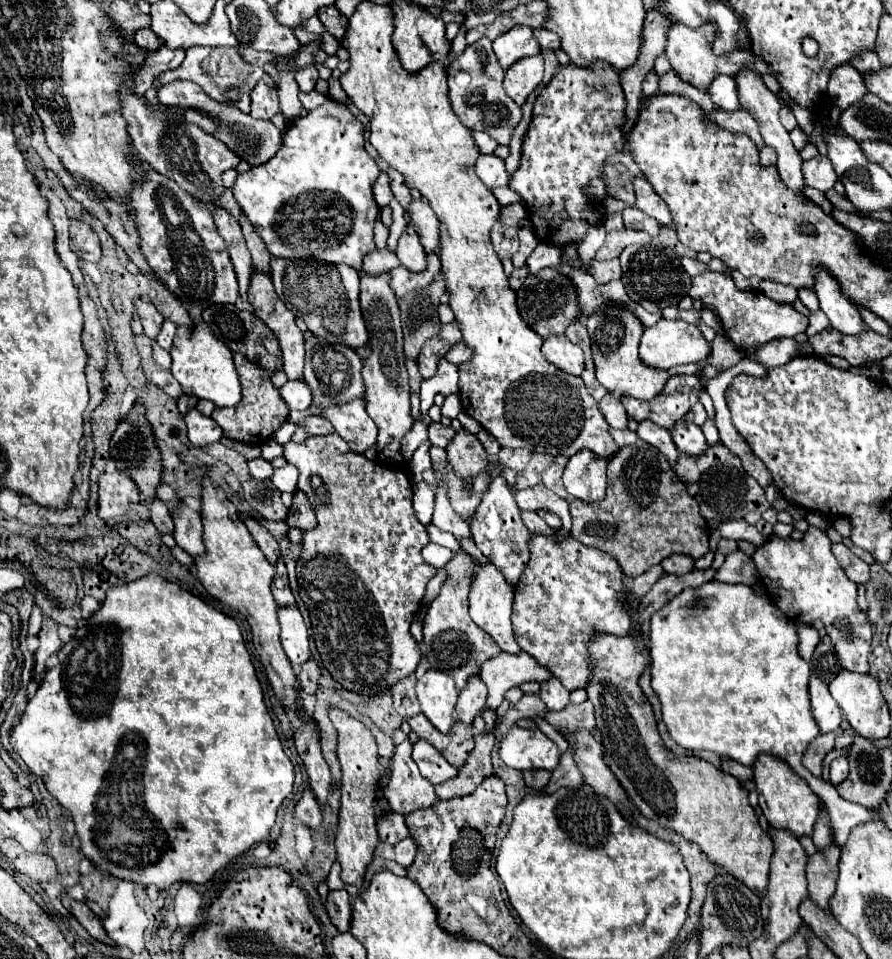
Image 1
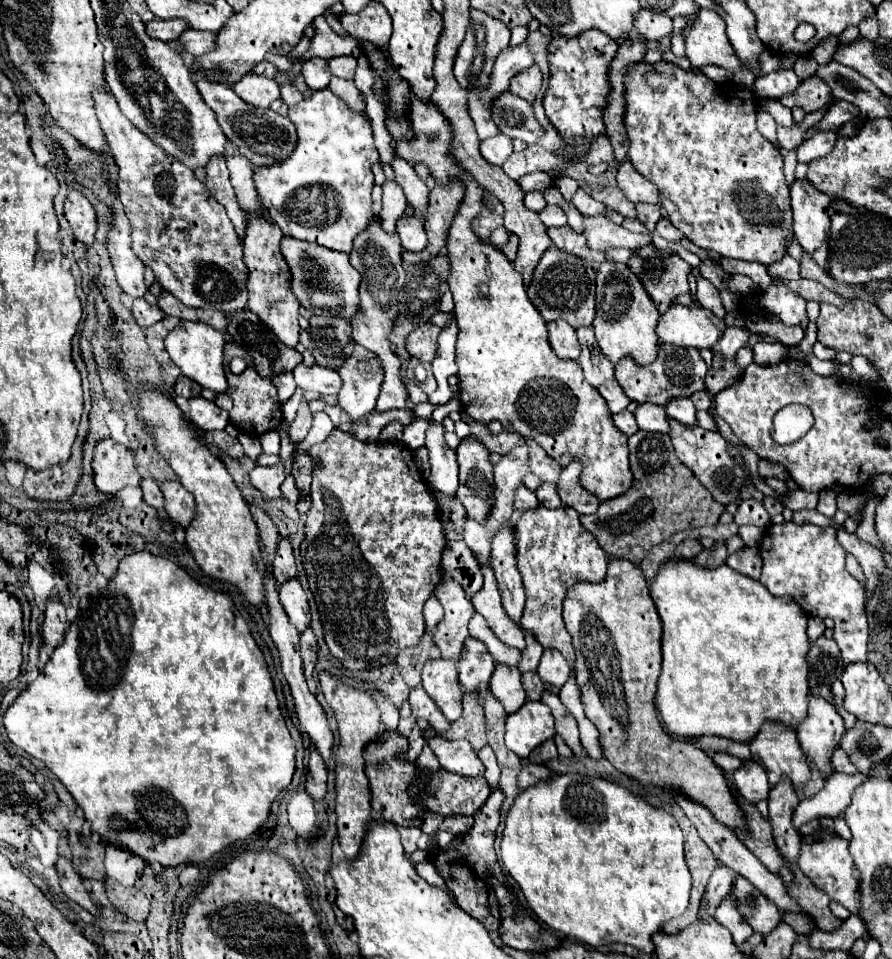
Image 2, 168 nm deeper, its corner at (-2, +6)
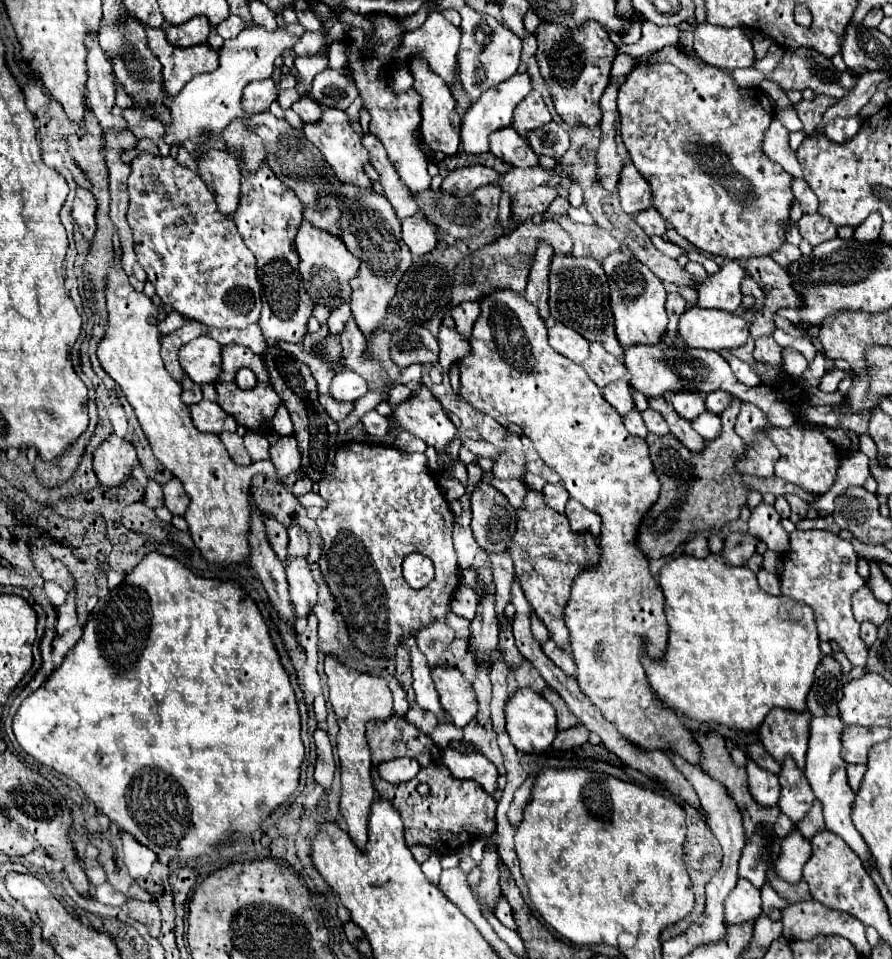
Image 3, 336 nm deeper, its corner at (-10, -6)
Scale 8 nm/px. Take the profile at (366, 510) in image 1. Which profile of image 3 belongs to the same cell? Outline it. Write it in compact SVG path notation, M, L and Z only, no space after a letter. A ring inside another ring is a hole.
M346 442L336 452L334 472L320 480L320 496L328 502L316 520L324 540L320 568L356 646L358 642L364 642L366 650L374 650L374 646L396 646L404 630L408 630L408 634L418 632L436 618L446 618L452 612L450 598L458 586L458 560L452 546L454 514L424 454L402 452L394 446L380 448L380 444ZM412 552L430 556L436 568L434 580L420 590L410 588L402 578L402 562Z

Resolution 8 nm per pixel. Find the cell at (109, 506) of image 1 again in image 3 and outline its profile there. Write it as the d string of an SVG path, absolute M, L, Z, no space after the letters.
M110 434L96 448L92 462L100 484L116 486L116 484L124 484L130 478L130 468L134 462L138 462L138 458L134 446L128 440Z

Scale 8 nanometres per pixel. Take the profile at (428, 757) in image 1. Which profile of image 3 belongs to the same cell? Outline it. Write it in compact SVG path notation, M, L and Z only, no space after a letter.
M446 748L444 750L444 764L452 772L452 776L474 780L488 794L494 794L496 788L498 788L496 766L486 756L482 756L480 752L462 754L462 752L456 752L452 748Z

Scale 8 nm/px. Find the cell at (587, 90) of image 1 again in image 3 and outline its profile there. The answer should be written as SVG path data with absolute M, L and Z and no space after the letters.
M540 24L536 30L536 60L546 80L558 116L568 124L584 124L588 128L600 124L600 96L610 80L610 66L616 58L616 46L600 24L586 24L580 32L568 32L560 24Z

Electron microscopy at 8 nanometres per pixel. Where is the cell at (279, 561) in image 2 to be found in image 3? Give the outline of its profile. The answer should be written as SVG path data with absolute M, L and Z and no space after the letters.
M288 526L288 558L296 556L308 556L308 534L300 526Z

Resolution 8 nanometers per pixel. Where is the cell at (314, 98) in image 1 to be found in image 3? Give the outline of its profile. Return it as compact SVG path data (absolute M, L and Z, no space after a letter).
M295 88L280 90L278 94L277 101L283 110L291 108L292 104L300 99Z

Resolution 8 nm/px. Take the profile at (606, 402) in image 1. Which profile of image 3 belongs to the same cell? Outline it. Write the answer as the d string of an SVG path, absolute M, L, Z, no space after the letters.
M616 380L616 382L608 384L602 390L602 396L608 404L612 404L618 410L620 416L626 416L634 408L634 400L632 400L632 394L630 394L626 380Z

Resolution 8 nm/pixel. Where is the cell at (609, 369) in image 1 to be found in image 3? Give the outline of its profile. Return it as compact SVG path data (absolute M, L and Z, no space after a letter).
M612 252L602 260L602 268L608 276L610 284L610 306L616 318L616 334L624 348L632 344L656 344L666 330L668 316L666 316L666 296L662 282L650 272L648 266L640 264L636 256L626 252Z

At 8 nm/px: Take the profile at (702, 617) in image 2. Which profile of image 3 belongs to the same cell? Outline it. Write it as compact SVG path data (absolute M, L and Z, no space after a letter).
M712 552L706 558L694 558L694 556L682 554L674 560L668 560L664 564L664 568L660 570L658 582L660 582L660 586L664 590L664 596L666 596L664 610L666 610L666 618L668 618L668 626L670 626L668 646L666 646L666 656L662 656L660 662L652 662L648 656L642 654L642 664L646 668L646 674L648 674L648 680L650 680L650 686L652 686L654 694L668 708L672 708L676 714L684 714L690 720L700 720L700 722L716 720L720 724L732 726L736 730L746 730L746 732L756 730L774 706L792 708L792 710L804 710L806 708L806 696L808 696L808 690L814 682L814 670L816 670L816 666L820 664L820 660L824 656L818 648L820 640L818 640L818 632L816 632L816 618L814 618L814 612L808 604L798 604L790 596L770 596L770 594L762 592L760 586L758 586L756 574L750 568L730 566L730 564L726 564L726 560L720 554L712 554Z

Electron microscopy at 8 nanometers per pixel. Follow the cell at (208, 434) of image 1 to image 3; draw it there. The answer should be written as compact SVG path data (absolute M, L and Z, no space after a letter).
M200 400L198 404L190 406L192 412L192 420L194 426L200 432L212 432L212 434L220 434L224 430L236 432L236 420L232 414L226 414L216 402L212 400Z

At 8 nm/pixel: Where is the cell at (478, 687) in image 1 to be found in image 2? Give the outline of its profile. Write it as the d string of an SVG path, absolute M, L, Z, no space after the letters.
M476 638L466 640L462 654L464 656L458 662L458 682L466 692L480 692L480 688L490 682L496 668L494 660L486 646Z

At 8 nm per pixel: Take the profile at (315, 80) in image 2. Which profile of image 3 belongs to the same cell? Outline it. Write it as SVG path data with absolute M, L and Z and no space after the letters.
M326 68L324 72L316 74L310 90L312 90L314 100L318 104L324 104L324 108L346 110L358 96L354 78L346 68L342 68L342 70Z

